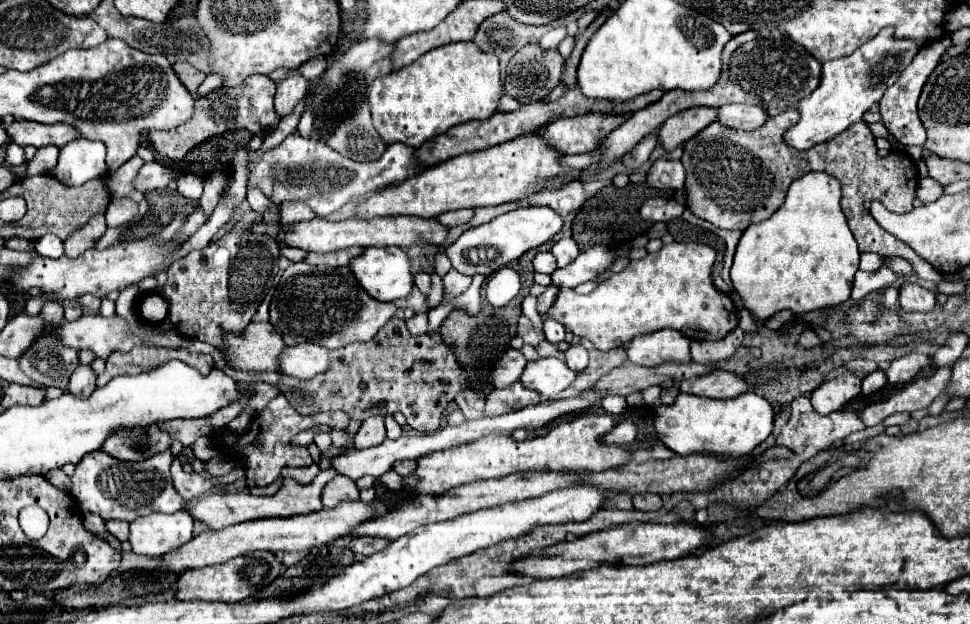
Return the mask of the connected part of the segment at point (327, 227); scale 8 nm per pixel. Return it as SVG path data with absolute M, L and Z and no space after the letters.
M387 216L387 218L375 218L375 220L341 220L341 222L329 222L321 218L313 218L309 222L299 222L295 224L289 232L283 232L281 226L271 226L271 224L257 224L255 226L257 234L269 234L279 240L279 244L287 244L293 248L303 248L309 252L335 252L341 248L367 248L367 246L399 246L399 248L409 248L415 244L435 244L441 246L447 236L449 228L439 224L437 220L419 220L415 216Z

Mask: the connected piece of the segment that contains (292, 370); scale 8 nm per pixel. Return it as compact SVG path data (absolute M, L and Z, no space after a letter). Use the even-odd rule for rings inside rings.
M311 342L285 348L283 356L279 358L279 372L295 376L299 380L315 378L317 374L327 372L329 352L331 352L329 348Z

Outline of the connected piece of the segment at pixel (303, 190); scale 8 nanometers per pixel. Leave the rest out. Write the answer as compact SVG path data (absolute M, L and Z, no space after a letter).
M287 136L277 148L263 154L257 162L249 160L249 184L257 186L263 194L277 202L303 200L317 216L325 218L345 206L351 200L377 192L389 184L403 182L425 170L417 158L417 148L393 142L387 146L383 156L373 162L353 162L339 152L331 150L323 140L305 140L303 136Z

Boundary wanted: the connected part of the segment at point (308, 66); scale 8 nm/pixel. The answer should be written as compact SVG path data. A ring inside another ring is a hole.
M313 58L300 67L301 75L307 80L315 80L322 76L327 67L325 59Z

